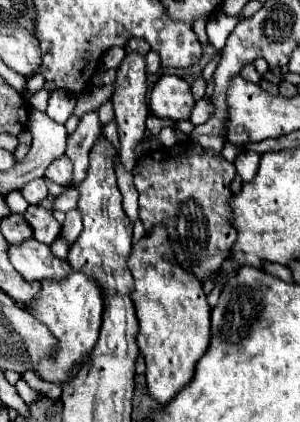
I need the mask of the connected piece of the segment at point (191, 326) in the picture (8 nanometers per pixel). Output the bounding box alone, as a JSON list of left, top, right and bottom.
[128,225,210,405]

